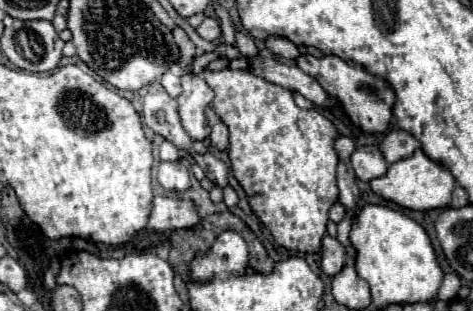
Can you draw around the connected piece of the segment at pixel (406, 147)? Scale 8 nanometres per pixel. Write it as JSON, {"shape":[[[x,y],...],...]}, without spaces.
{"shape":[[[395,129],[395,131],[389,131],[381,143],[381,151],[387,159],[387,163],[395,163],[399,159],[405,159],[405,157],[411,157],[415,153],[415,149],[419,149],[419,141],[403,131],[403,129]]]}

